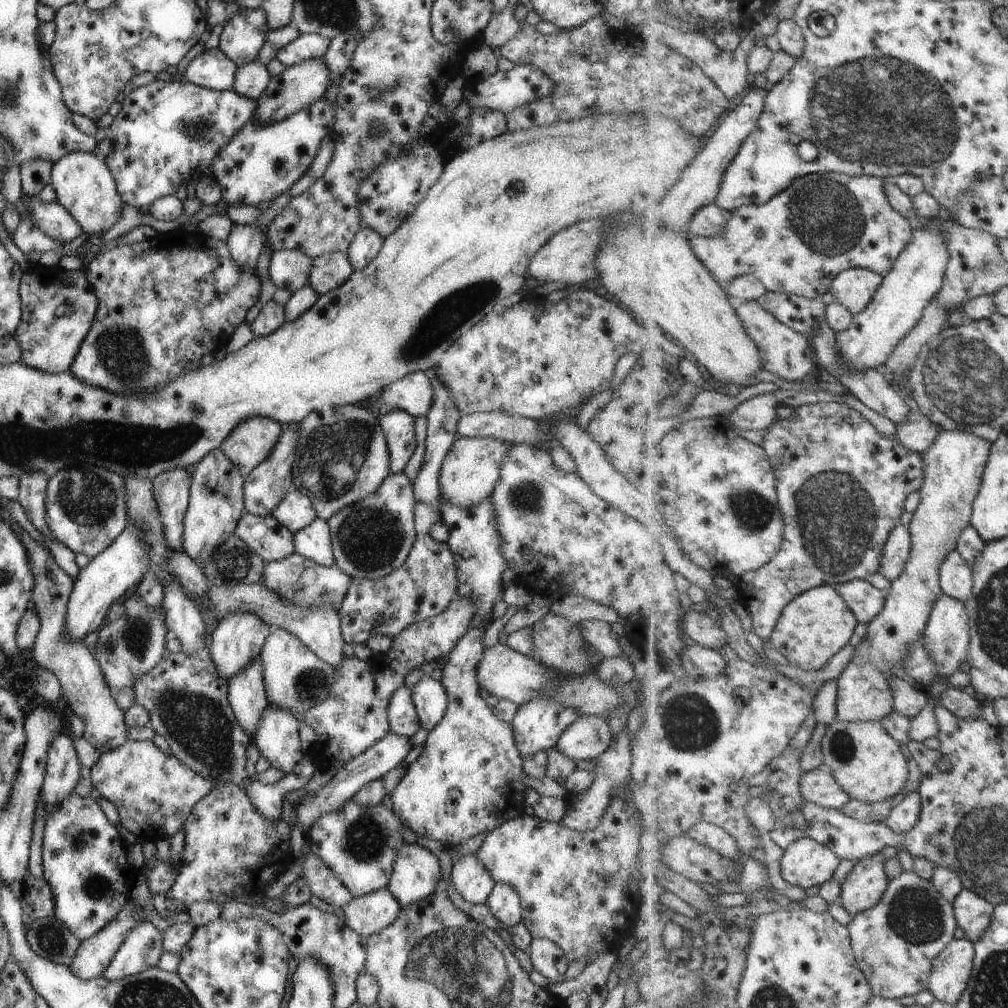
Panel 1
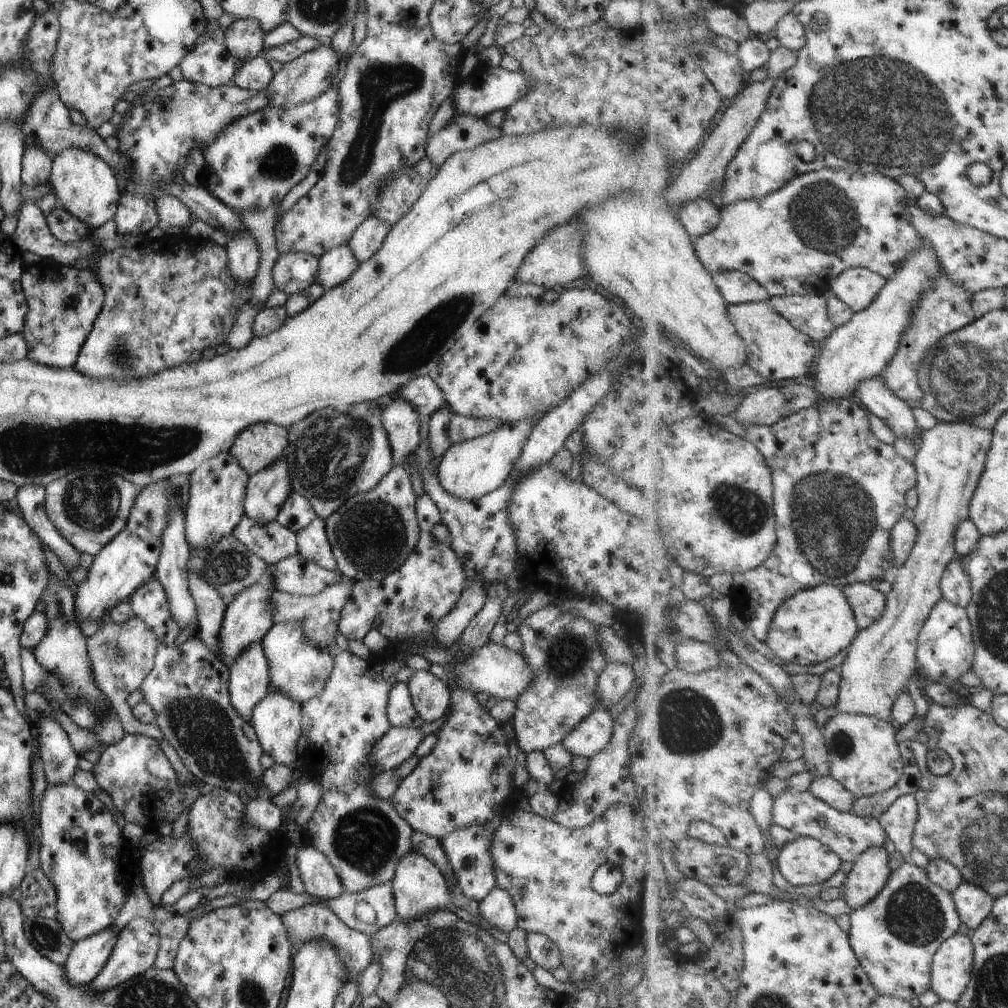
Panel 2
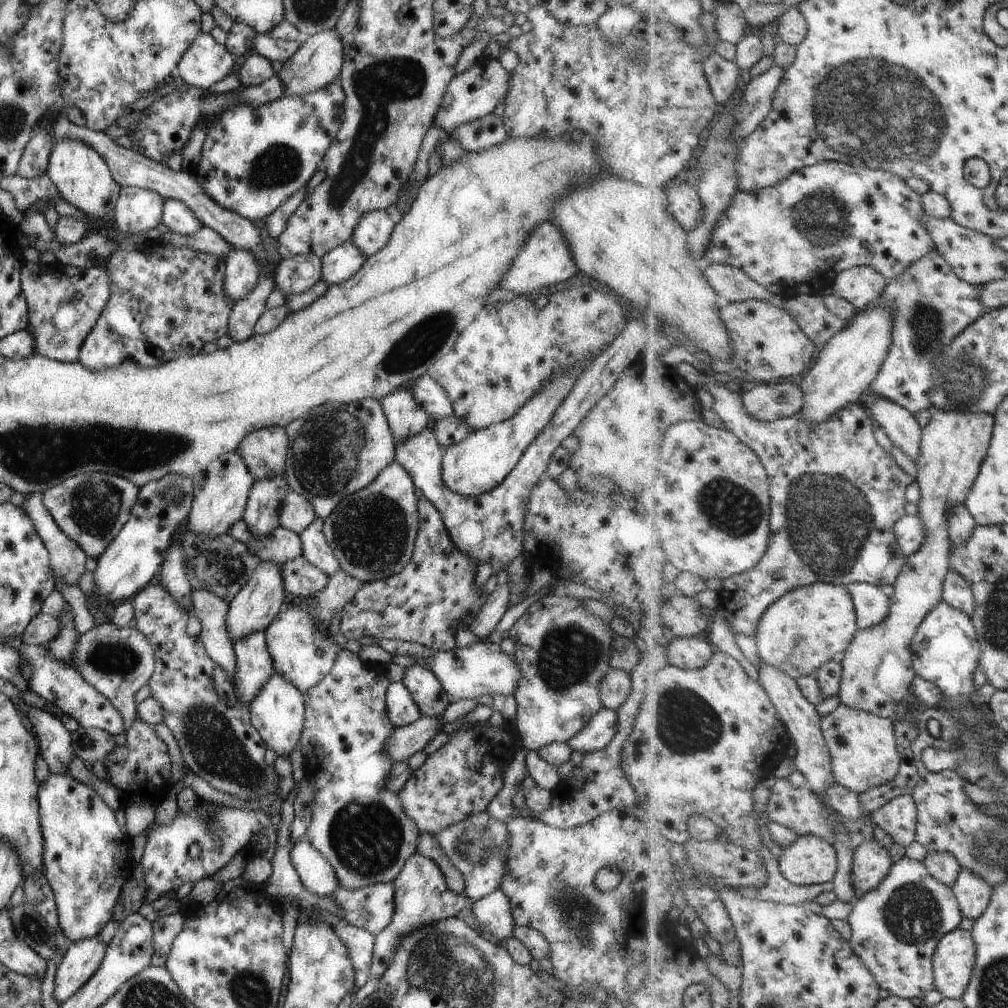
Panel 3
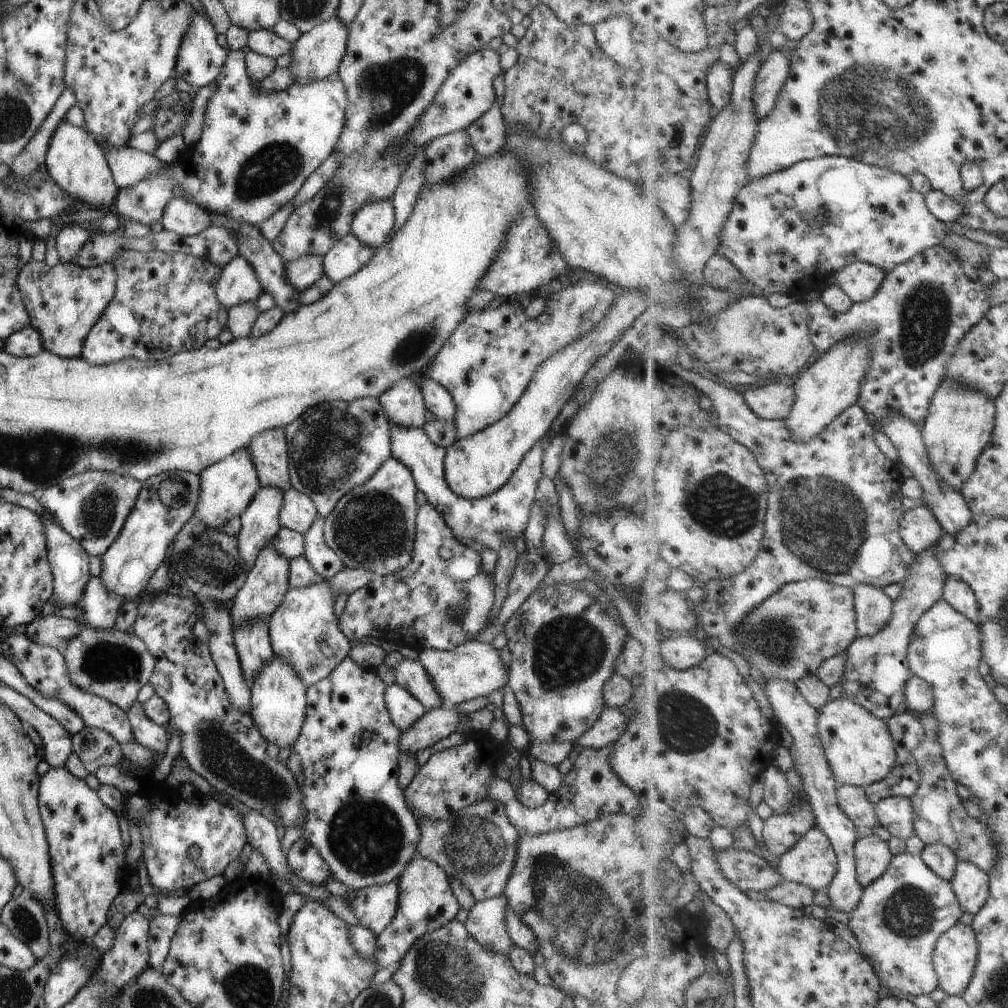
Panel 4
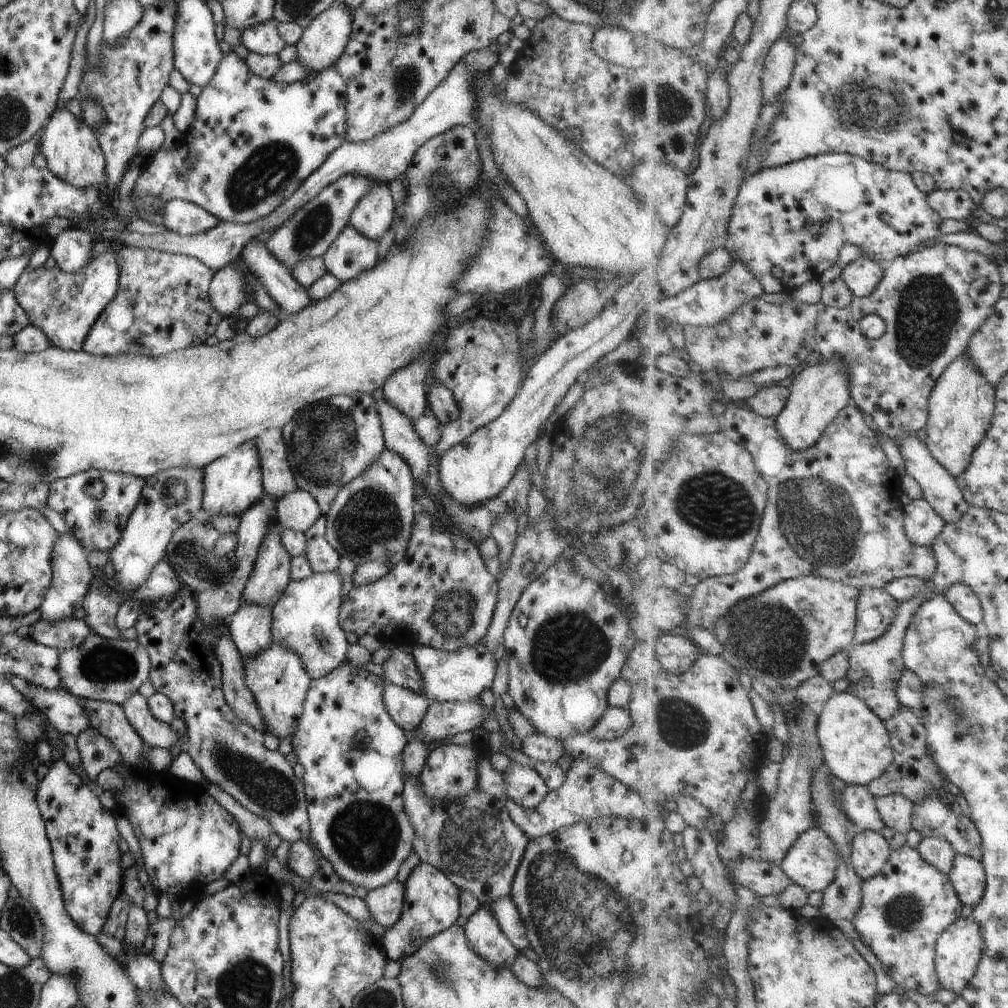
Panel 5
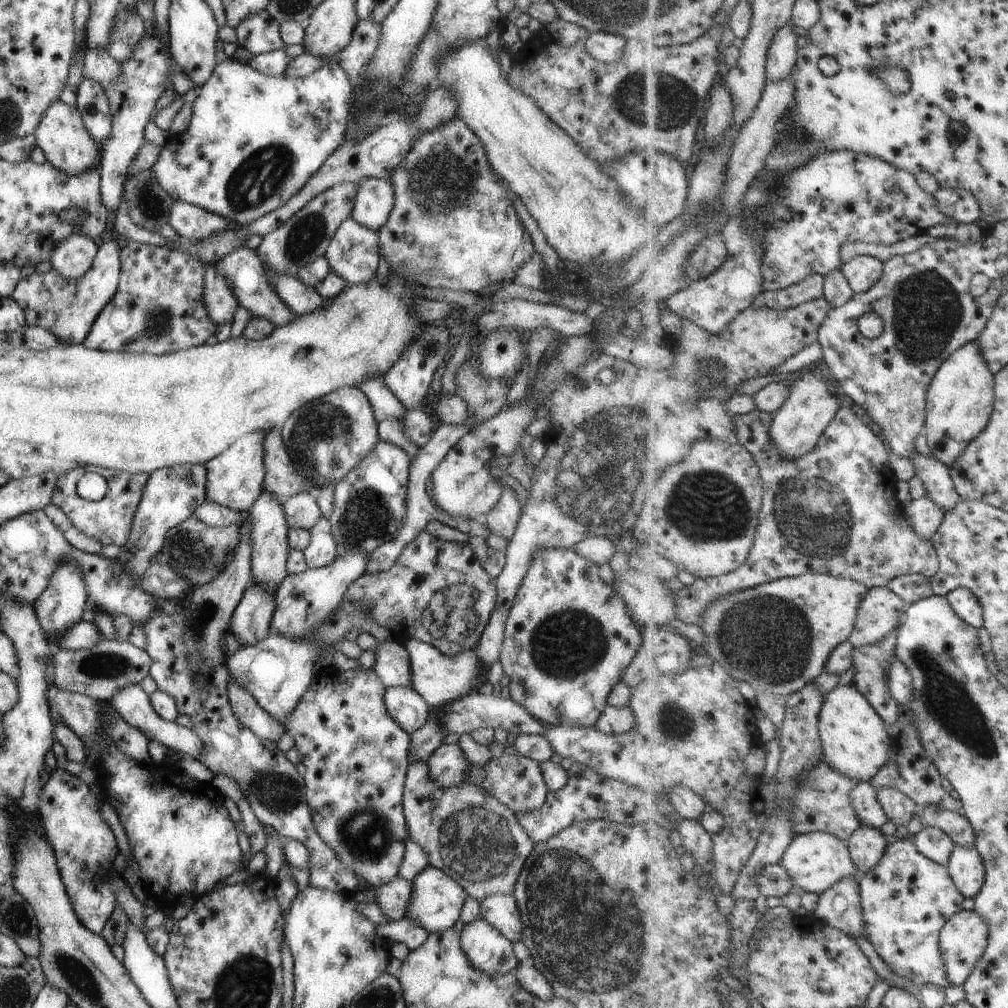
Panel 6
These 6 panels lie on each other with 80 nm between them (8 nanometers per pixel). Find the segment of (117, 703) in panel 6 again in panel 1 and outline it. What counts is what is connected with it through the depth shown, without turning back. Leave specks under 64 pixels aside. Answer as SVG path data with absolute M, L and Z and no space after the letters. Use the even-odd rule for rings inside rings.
M127 738L123 744L101 753L97 762L90 768L93 789L101 794L102 798L111 802L119 815L119 827L124 827L140 842L171 839L177 830L183 827L193 804L211 790L211 782L203 776L189 770L172 755L163 754L150 740L137 741Z

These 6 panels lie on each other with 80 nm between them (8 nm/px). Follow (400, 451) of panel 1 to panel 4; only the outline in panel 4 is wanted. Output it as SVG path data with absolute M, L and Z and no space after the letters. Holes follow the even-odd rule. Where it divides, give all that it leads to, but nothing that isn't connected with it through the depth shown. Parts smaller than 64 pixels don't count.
M409 376L399 378L377 396L386 418L393 424L419 428L425 424L425 404L421 388Z

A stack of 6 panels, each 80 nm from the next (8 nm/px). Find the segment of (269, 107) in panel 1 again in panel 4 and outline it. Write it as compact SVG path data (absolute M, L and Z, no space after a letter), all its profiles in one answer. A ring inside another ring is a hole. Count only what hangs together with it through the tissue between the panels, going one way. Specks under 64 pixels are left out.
M337 14L317 22L311 30L302 33L292 44L292 49L290 50L291 61L287 66L289 72L295 76L295 83L307 84L307 82L313 82L313 80L327 78L329 74L336 72L339 60L345 53L347 34L348 25L341 22L341 18Z

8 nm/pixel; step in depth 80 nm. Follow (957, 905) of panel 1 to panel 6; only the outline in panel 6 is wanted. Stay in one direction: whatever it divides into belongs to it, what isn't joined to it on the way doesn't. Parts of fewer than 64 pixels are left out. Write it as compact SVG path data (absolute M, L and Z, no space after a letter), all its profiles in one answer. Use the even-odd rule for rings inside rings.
M956 844L948 869L964 898L974 900L981 892L986 879L985 863L978 849Z

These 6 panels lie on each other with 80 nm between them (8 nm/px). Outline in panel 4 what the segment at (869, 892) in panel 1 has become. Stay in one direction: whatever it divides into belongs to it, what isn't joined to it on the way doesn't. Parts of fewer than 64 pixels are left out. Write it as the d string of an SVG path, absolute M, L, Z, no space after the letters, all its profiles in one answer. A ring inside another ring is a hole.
M862 832L857 840L855 860L857 879L865 888L873 885L892 866L893 852L887 846L888 842L881 840L871 832Z

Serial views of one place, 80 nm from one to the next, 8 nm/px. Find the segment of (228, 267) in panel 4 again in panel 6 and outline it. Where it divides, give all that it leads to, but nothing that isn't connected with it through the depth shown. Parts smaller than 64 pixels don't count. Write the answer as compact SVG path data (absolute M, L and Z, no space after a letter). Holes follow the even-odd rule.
M204 264L203 277L203 304L206 313L216 326L232 320L232 316L238 307L238 302L225 280L225 277L215 270L215 267Z

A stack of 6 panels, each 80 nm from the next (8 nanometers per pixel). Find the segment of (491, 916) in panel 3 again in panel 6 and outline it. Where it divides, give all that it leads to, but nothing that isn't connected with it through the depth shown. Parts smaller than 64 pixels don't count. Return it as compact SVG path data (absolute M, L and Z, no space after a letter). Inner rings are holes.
M480 914L463 925L459 940L472 969L485 973L487 978L514 970L519 963L513 955L512 943Z

